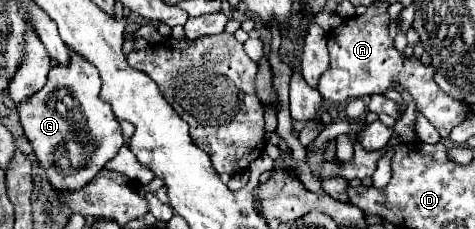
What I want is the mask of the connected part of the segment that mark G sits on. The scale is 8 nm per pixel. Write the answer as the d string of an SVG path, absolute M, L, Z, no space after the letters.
M73 54L67 66L57 66L49 70L47 84L37 94L33 94L31 98L27 98L27 102L21 102L17 106L25 136L31 140L33 152L39 158L41 166L45 168L47 178L55 190L79 190L85 184L89 184L125 142L121 134L121 126L111 106L107 106L107 102L99 98L99 88L101 88L99 72L89 62Z

